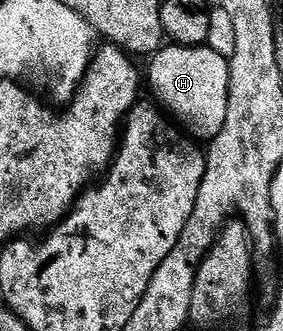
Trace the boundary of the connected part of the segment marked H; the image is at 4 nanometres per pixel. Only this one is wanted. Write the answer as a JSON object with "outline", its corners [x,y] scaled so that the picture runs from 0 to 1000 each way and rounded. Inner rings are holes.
{"outline":[[[622,133],[576,139],[527,181],[516,245],[548,290],[541,296],[640,378],[654,405],[700,426],[742,426],[784,396],[809,317],[809,181],[717,142],[636,142]]]}

